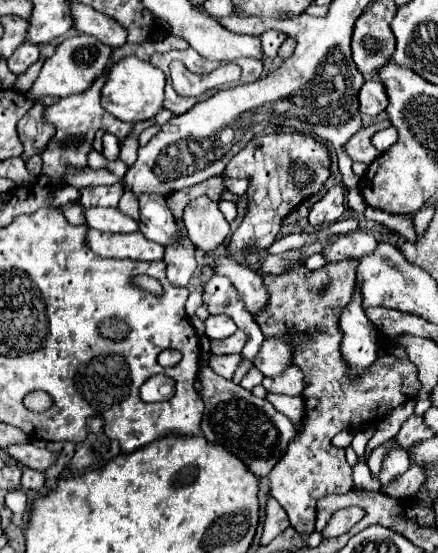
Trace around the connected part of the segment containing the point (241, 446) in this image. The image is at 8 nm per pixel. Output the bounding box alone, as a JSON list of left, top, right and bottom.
[199,364,297,476]

